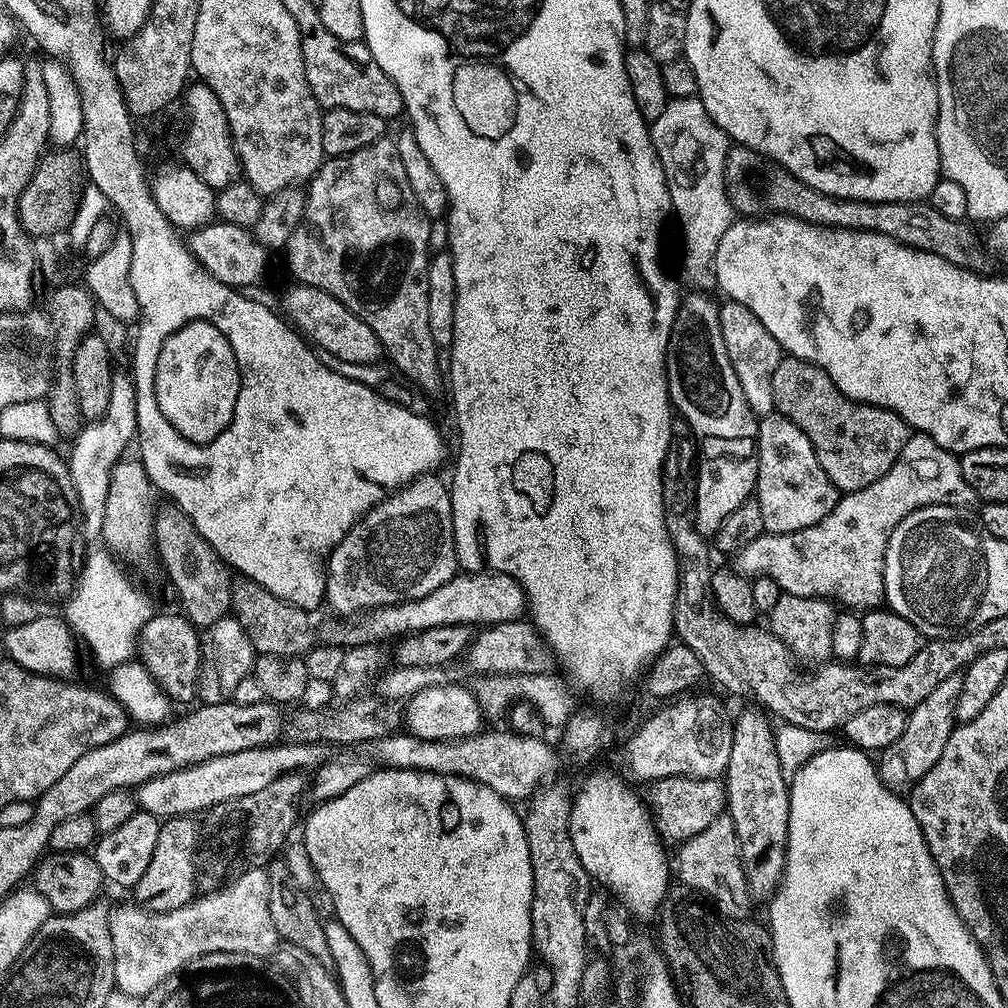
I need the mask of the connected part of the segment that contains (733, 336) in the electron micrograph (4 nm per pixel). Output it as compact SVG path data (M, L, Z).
M725 299L723 303L719 305L720 330L726 344L726 354L730 356L734 374L738 374L746 402L757 417L763 418L773 411L772 375L774 370L778 370L778 362L782 359L781 346L774 334L770 334L770 330L766 330L766 326L762 326L762 322L758 322L746 306L730 299Z

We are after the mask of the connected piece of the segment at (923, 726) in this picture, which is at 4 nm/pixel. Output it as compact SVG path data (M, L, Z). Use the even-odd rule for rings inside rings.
M957 674L946 678L946 682L938 682L922 702L907 713L908 721L898 737L898 742L890 742L878 756L878 775L888 789L897 794L907 793L938 762L946 742L950 738L956 719L958 694L962 690L963 675ZM880 759L880 760L879 760Z

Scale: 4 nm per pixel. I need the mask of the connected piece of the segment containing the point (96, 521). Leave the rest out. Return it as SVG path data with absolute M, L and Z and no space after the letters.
M115 375L111 382L110 403L106 414L83 425L73 439L66 463L71 485L76 494L77 511L80 513L80 530L88 536L99 537L104 531L106 499L109 493L110 472L124 455L124 450L136 436L137 404L135 381L129 375Z

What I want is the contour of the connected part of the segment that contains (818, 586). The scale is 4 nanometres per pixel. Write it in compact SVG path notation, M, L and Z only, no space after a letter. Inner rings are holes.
M909 435L906 446L902 446L902 454L878 478L878 482L870 482L862 490L843 493L837 499L834 510L822 518L814 526L806 526L806 530L798 530L790 534L763 534L750 542L734 556L739 575L745 578L757 578L765 576L778 582L781 593L789 592L795 596L822 596L825 598L840 598L839 603L852 610L872 610L877 607L876 603L884 600L886 587L886 546L890 542L890 534L902 522L902 518L912 516L917 510L932 510L937 506L948 508L967 509L968 504L975 505L978 497L976 491L962 478L960 461L953 453L948 452L938 442L934 442L926 435Z

